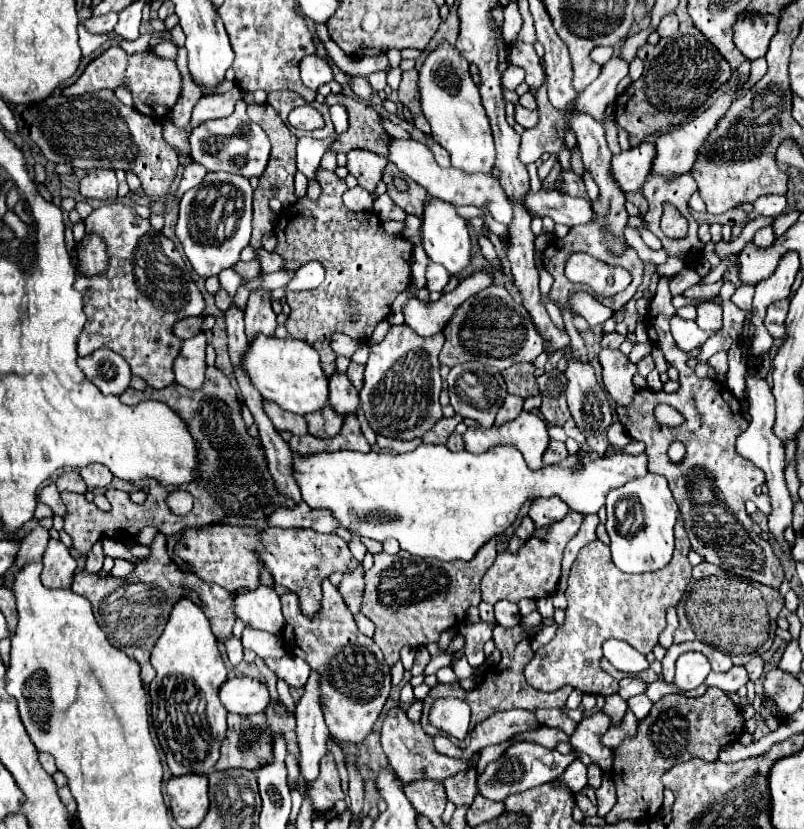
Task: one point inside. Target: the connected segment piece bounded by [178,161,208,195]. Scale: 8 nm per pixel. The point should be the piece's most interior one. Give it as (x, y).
(194, 173)

